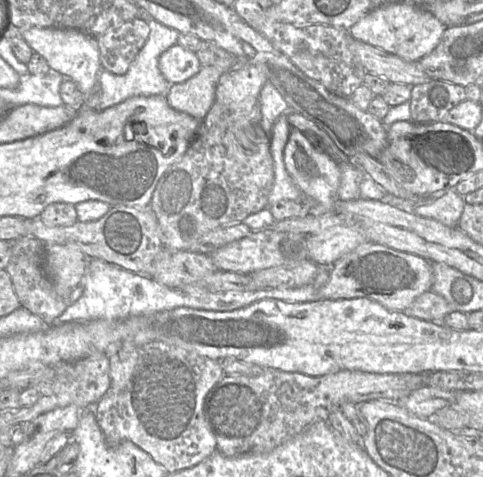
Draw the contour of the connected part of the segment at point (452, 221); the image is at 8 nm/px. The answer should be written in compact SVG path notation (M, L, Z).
M449 188L446 194L437 199L425 200L410 209L418 216L434 219L448 227L454 227L458 224L464 206L463 196Z

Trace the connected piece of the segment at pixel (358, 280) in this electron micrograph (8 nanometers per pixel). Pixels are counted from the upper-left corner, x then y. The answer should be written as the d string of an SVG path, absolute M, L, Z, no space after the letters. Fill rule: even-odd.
M365 242L330 265L329 278L318 288L318 297L319 300L365 298L389 310L404 311L418 296L431 290L432 281L432 266L427 259L382 244Z

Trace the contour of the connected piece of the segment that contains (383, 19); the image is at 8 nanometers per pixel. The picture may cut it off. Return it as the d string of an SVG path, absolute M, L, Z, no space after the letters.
M393 2L376 8L349 30L356 40L395 54L409 62L418 62L438 45L447 26L432 13L411 3Z

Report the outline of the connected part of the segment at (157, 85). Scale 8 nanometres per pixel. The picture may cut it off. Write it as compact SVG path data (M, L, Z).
M142 10L140 15L143 19L149 19L150 34L148 39L125 74L114 74L103 68L100 70L98 80L101 84L101 97L99 105L94 107L95 111L105 110L135 96L162 95L165 94L170 87L170 83L160 72L158 61L164 51L177 43L180 33L173 28L153 20Z

